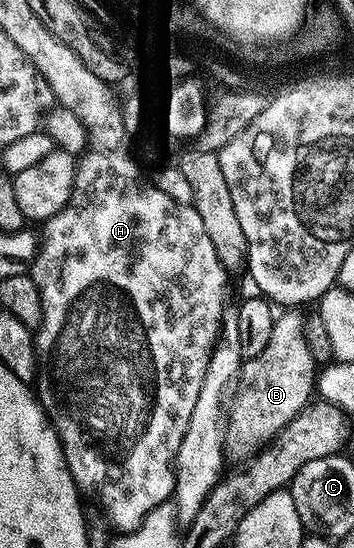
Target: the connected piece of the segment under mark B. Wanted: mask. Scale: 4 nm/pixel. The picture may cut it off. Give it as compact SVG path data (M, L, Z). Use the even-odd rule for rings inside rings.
M284 309L276 317L273 324L273 336L265 346L265 352L246 359L243 371L239 373L239 388L231 399L227 416L227 428L223 439L223 449L226 457L246 460L259 453L263 447L268 446L283 429L312 401L317 390L317 363L306 343L305 318L298 309Z

